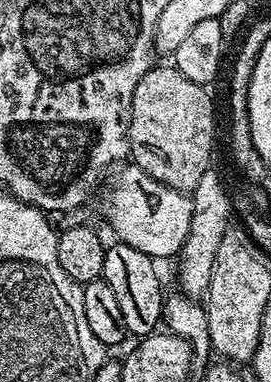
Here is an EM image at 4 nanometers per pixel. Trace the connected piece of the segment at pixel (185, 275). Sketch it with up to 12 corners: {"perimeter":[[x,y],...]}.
{"perimeter":[[216,170],[191,193],[193,217],[179,252],[180,290],[209,290],[215,249],[231,215]]}

